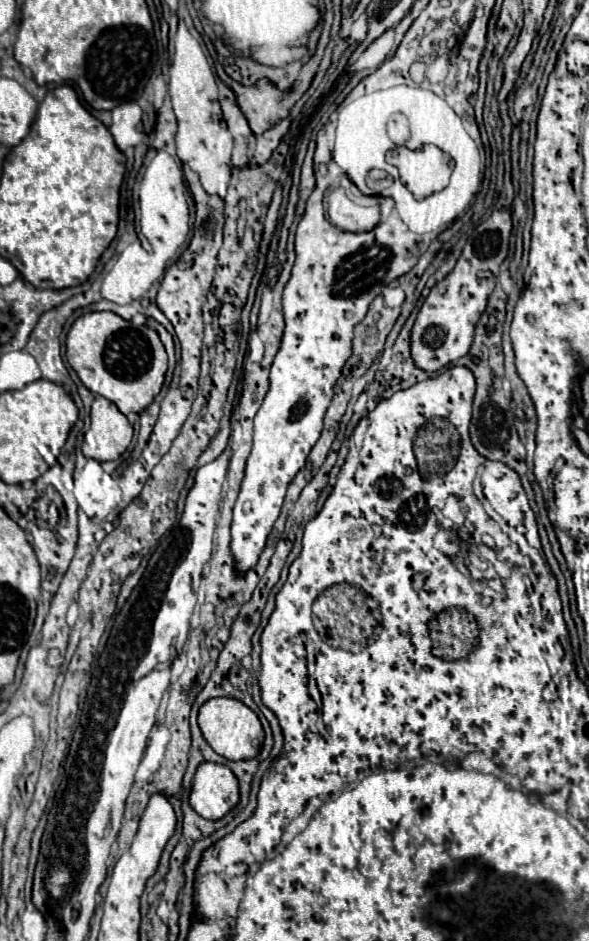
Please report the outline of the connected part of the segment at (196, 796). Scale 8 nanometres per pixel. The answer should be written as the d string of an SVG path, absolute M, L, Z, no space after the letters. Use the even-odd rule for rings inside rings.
M199 765L189 797L191 807L205 819L221 819L239 803L239 781L227 765Z

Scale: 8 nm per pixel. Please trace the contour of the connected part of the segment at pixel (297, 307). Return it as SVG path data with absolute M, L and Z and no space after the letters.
M307 205L305 209L305 215L303 219L299 221L297 225L297 233L295 233L295 265L293 265L293 271L291 271L291 277L285 285L285 291L283 291L283 315L285 315L285 335L283 335L283 341L281 341L281 349L279 353L275 355L275 361L271 365L271 387L255 415L255 435L253 435L253 451L247 459L247 469L245 469L245 477L243 477L243 483L241 483L241 491L239 491L239 497L235 501L235 507L233 507L233 523L231 523L231 555L235 559L235 569L243 575L243 571L249 571L251 567L255 567L261 551L265 549L265 541L273 529L273 523L277 521L279 517L279 511L281 511L281 505L283 505L283 499L285 499L285 491L289 487L289 483L295 479L297 471L305 465L307 457L309 457L309 451L311 447L317 443L319 435L321 435L321 429L323 429L323 417L325 417L325 411L331 403L331 397L333 397L333 385L335 381L339 379L341 375L341 369L345 365L345 361L351 357L351 339L353 339L353 327L363 321L365 313L367 313L367 307L369 303L383 291L383 287L387 287L385 283L391 283L395 281L397 277L409 273L415 263L419 261L421 257L421 249L419 249L419 243L407 243L407 239L395 239L395 215L397 211L391 211L391 215L381 221L373 231L367 231L367 233L349 233L349 231L341 231L337 229L335 225L331 225L327 219L325 219L325 213L323 213L323 205Z

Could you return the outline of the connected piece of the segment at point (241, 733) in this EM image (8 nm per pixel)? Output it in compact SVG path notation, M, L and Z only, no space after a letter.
M231 697L209 699L199 709L199 727L201 727L207 743L213 747L213 751L223 755L229 761L245 761L245 759L257 757L259 749L263 745L263 739L265 739L259 717L245 703L231 699Z

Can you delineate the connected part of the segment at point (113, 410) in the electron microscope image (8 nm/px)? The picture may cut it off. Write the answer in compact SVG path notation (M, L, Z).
M95 397L91 405L91 425L83 439L83 455L95 461L117 459L131 443L133 427L109 399Z

